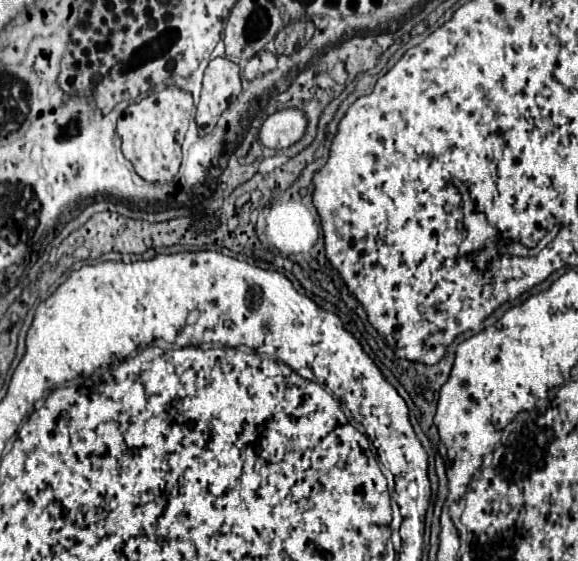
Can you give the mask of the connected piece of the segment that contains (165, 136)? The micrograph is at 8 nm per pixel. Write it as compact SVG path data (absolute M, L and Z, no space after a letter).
M169 84L161 90L149 92L143 100L127 106L117 122L117 134L123 142L123 154L133 162L135 172L147 182L169 182L181 164L181 144L189 126L193 110L191 92Z

